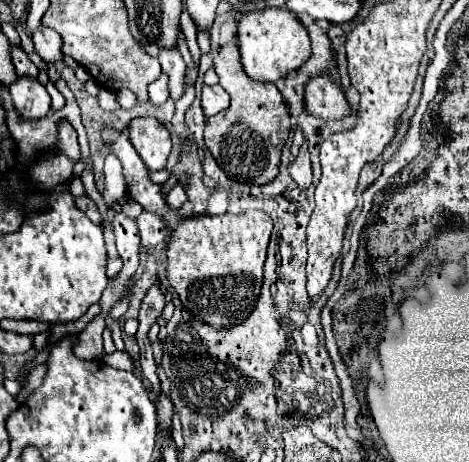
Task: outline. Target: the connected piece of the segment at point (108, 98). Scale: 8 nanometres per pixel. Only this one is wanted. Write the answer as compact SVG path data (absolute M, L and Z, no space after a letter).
M100 89L98 103L106 111L115 111L120 108L119 104L116 103L116 93L114 91L108 91L108 89Z

